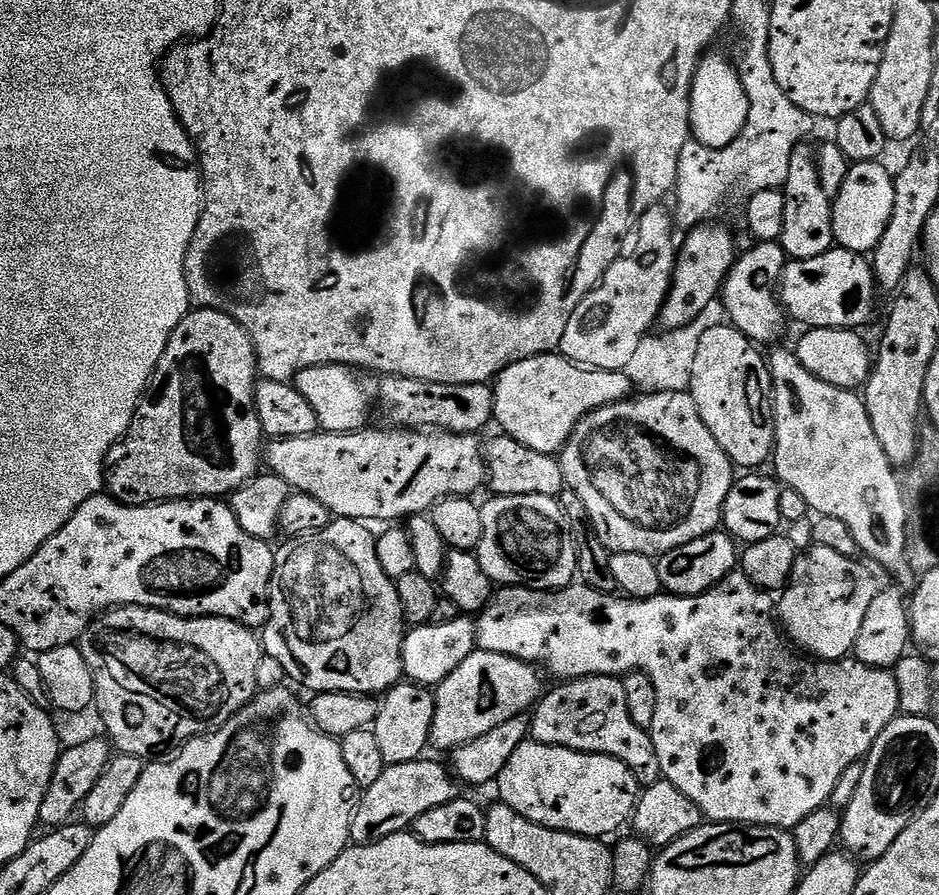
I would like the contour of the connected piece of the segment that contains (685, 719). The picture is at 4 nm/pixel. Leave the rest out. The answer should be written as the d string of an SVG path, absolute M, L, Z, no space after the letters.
M739 570L729 572L722 583L715 584L713 588L708 588L697 596L659 594L637 600L625 598L620 594L599 592L596 588L587 586L576 587L541 590L504 586L493 591L492 599L478 616L476 642L479 651L497 652L524 660L537 669L545 668L552 676L560 676L556 678L561 681L577 680L579 676L623 678L629 672L645 672L650 682L654 682L654 690L658 690L662 724L664 720L664 740L654 739L654 750L658 750L660 775L674 786L678 786L678 790L682 790L682 794L686 794L690 802L694 802L703 810L709 821L722 824L762 824L765 828L789 830L795 828L798 822L802 822L802 818L814 814L814 810L825 807L831 801L834 786L838 786L838 778L842 778L842 770L846 770L846 766L854 762L864 760L874 746L878 734L882 734L882 730L886 730L888 723L901 715L898 682L895 681L891 671L871 668L861 664L855 658L838 661L817 660L804 654L797 654L778 623L778 604L773 593L754 586L754 582L750 582L750 578L746 578Z

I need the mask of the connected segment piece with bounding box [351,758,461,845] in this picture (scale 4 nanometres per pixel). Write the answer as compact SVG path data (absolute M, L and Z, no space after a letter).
M428 759L387 765L382 778L378 778L374 786L363 789L356 805L356 815L352 817L353 845L373 844L387 836L407 832L415 820L426 814L426 810L446 806L446 802L461 795L461 785L454 779L453 773L445 765L444 769L438 761Z

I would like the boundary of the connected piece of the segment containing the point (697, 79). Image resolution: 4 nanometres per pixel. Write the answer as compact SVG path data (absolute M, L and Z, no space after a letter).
M705 54L700 57L700 64L692 79L692 92L690 98L691 135L702 146L721 148L730 146L738 134L746 126L748 117L748 99L746 90L736 72L736 65L727 55L712 56Z

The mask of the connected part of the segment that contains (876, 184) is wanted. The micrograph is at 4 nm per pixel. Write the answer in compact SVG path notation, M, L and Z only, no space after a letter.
M880 160L853 163L846 174L846 182L842 182L842 190L838 190L832 201L835 243L851 252L871 254L878 242L882 242L882 234L886 234L890 214L894 214L893 173L888 173L887 166Z

